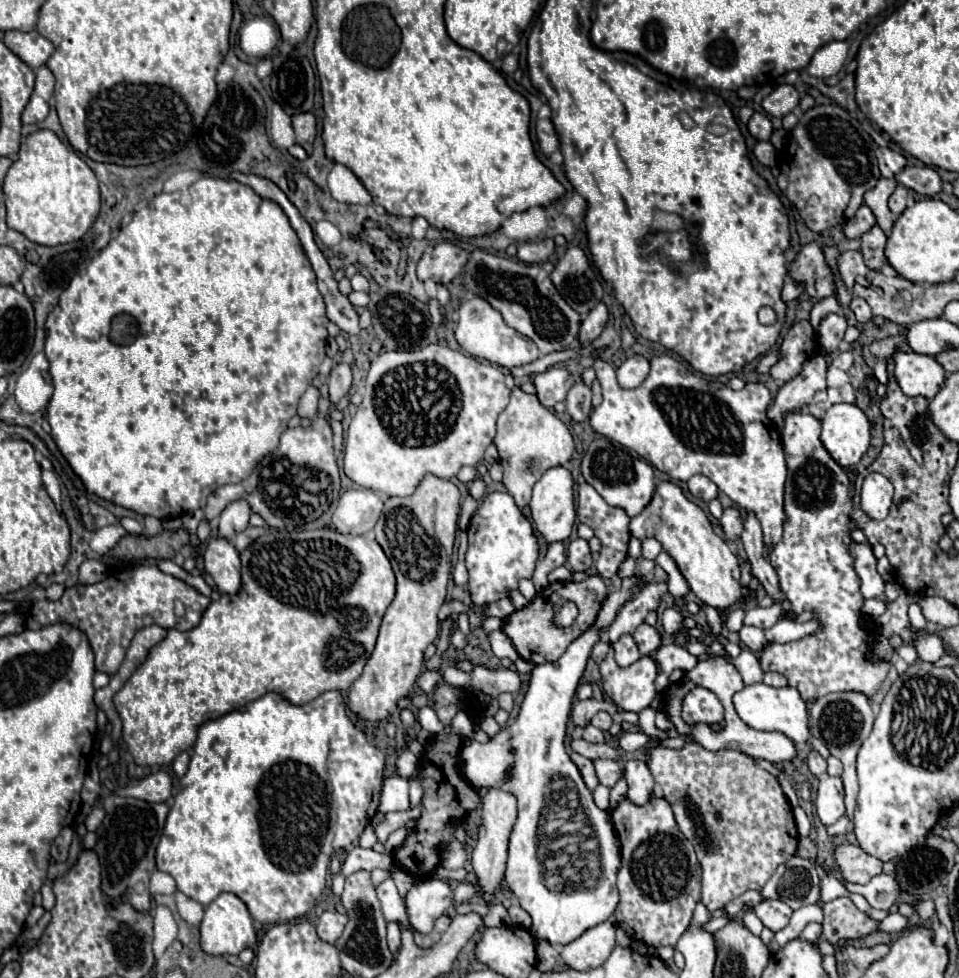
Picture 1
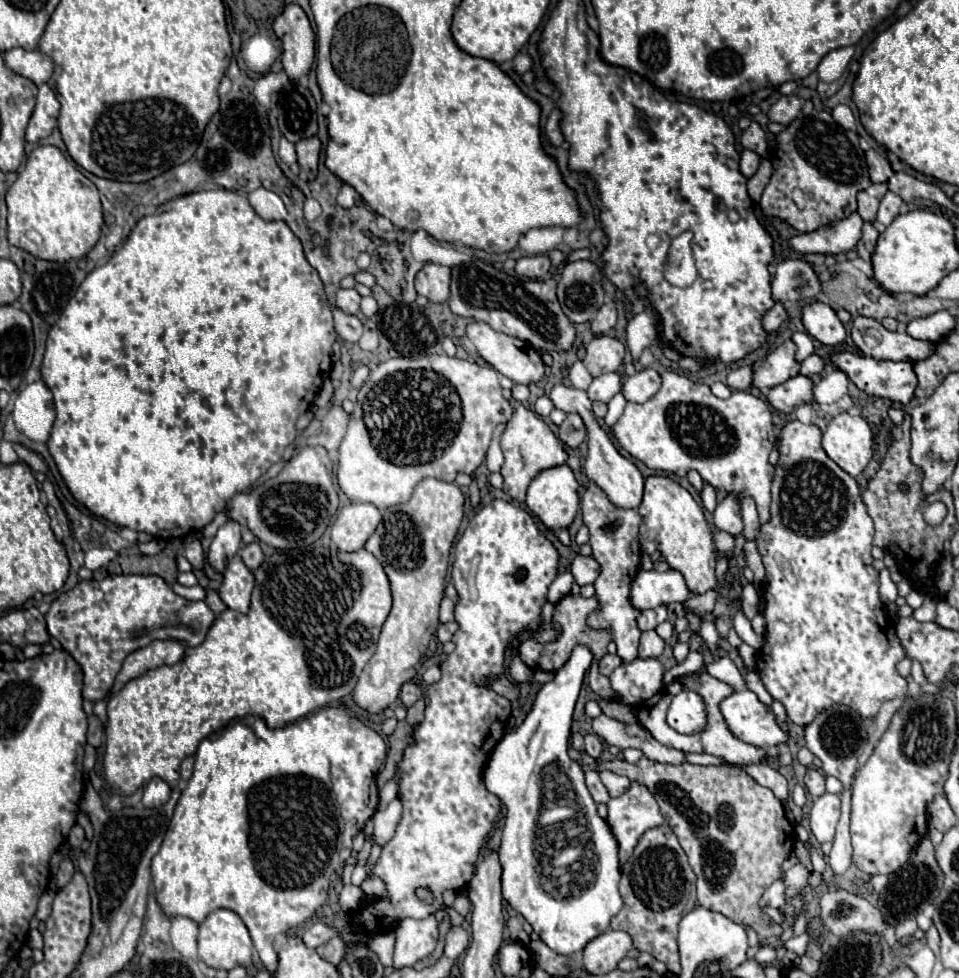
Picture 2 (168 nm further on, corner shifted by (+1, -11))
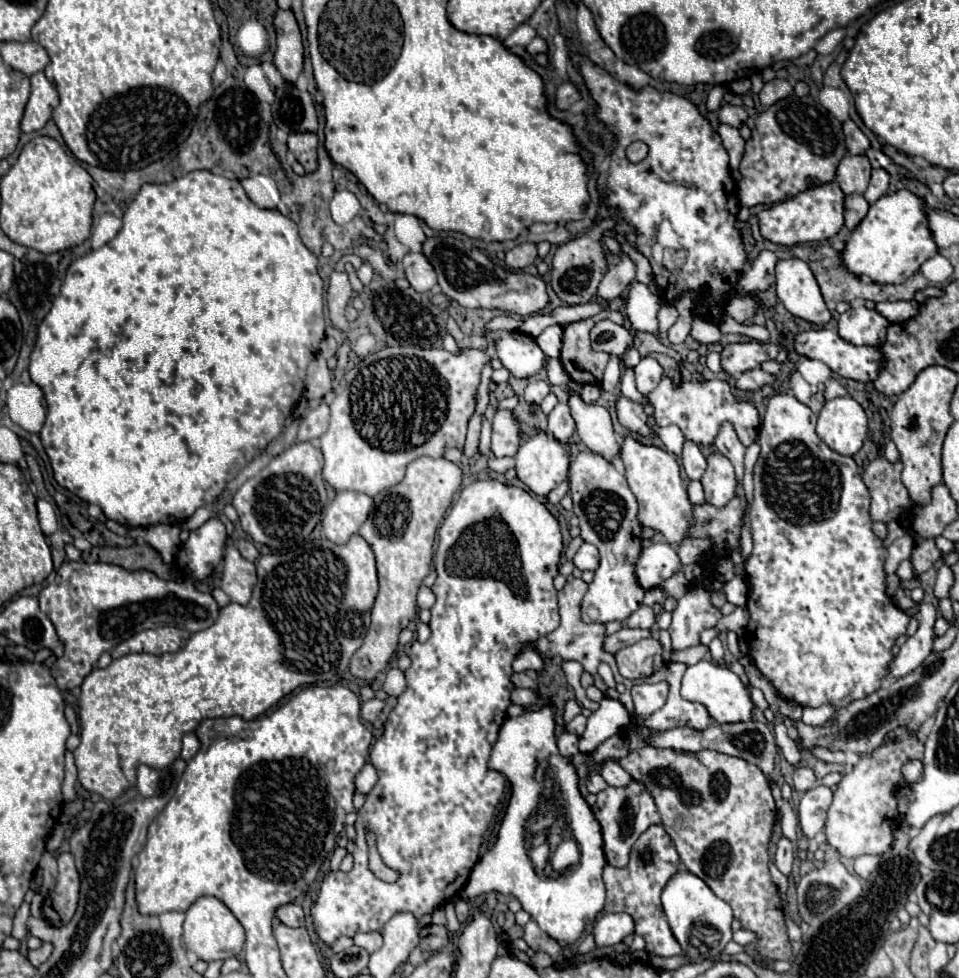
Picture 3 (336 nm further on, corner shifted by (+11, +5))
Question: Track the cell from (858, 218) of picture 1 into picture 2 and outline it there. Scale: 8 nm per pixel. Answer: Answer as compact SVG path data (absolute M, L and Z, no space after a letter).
M853 212L843 220L835 220L813 232L789 238L789 248L799 254L845 254L859 242L861 226L863 218Z

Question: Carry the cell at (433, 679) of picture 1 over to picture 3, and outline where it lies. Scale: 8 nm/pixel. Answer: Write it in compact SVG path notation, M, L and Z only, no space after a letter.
M397 666L389 668L387 670L387 680L383 684L383 690L389 694L389 696L401 696L407 688L407 680L405 680L405 672L399 670Z

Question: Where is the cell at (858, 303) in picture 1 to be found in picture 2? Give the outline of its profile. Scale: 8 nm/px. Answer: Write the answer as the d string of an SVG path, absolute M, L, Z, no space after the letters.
M865 316L853 320L851 338L855 346L875 360L903 360L915 362L925 360L935 350L933 342L915 340L905 332L891 332L881 326L881 322Z

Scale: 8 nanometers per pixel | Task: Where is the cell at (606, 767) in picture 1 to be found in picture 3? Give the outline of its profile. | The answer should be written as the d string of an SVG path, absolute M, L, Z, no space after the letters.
M605 760L599 768L599 774L605 778L609 786L625 786L631 782L631 776L619 766L617 760Z

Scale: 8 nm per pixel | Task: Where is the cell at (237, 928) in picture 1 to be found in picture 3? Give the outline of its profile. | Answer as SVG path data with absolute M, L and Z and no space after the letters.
M201 896L185 912L183 942L185 942L185 948L187 950L193 950L205 962L225 960L225 958L237 956L243 950L245 930L239 924L239 920L233 916L233 912L221 900L217 900L215 896Z

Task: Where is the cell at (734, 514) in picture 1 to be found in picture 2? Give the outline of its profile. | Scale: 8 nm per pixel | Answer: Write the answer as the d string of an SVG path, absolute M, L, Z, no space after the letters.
M729 492L721 502L717 502L717 508L713 512L713 522L719 530L729 532L731 536L739 536L743 532L739 498L733 492Z

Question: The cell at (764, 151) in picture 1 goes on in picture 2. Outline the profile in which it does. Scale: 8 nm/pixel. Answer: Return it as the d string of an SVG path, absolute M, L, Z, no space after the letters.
M743 150L739 164L741 164L743 176L751 178L757 172L757 168L759 168L759 156L755 152L751 152L751 150Z

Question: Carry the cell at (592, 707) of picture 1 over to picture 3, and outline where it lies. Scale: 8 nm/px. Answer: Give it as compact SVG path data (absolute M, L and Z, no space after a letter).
M563 732L563 734L559 736L559 740L557 740L559 752L561 752L563 756L575 756L575 754L579 752L579 750L577 750L577 742L579 742L579 738L577 738L575 734Z

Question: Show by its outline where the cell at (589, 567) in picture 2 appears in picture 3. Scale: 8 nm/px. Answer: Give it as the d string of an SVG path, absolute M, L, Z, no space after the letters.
M583 544L579 550L577 550L577 554L575 554L575 558L573 558L573 564L579 568L579 570L595 570L597 568L597 564L599 564L599 552L597 552L597 548L593 546L593 544Z

